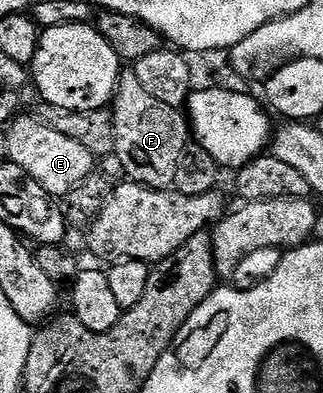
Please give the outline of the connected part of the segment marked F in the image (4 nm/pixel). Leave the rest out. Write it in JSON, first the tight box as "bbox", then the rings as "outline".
{"bbox":[109,67,189,189],"outline":[[[127,67],[120,72],[119,86],[115,88],[115,96],[109,106],[113,115],[113,127],[115,128],[115,152],[114,160],[119,160],[119,165],[124,169],[126,180],[136,181],[150,189],[170,189],[174,186],[174,173],[177,172],[177,162],[181,151],[189,143],[189,121],[183,109],[169,107],[169,103],[161,103],[151,92],[141,87],[134,68]]]}

